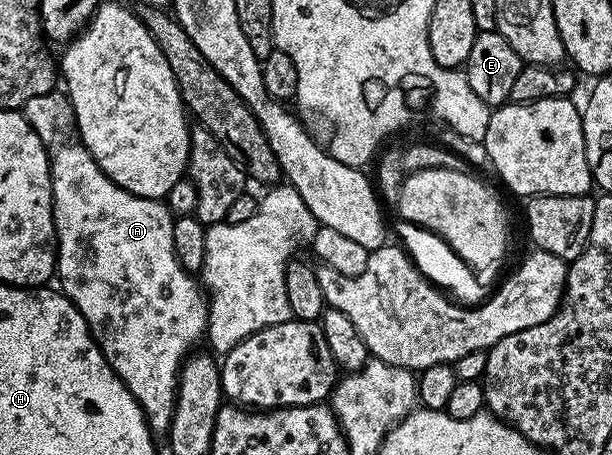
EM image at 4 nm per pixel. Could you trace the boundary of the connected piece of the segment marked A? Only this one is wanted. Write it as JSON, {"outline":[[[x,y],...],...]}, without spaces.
{"outline":[[[82,142],[63,143],[56,151],[50,152],[51,161],[51,208],[53,209],[53,221],[55,222],[55,241],[57,244],[57,283],[67,300],[85,317],[87,327],[95,344],[101,349],[101,353],[109,361],[112,369],[121,377],[121,381],[133,393],[133,397],[141,405],[143,416],[147,418],[147,425],[152,432],[166,432],[171,425],[173,409],[175,408],[175,397],[181,382],[181,368],[185,360],[192,354],[195,342],[204,338],[207,330],[207,308],[208,300],[201,290],[200,284],[191,280],[191,275],[179,264],[175,256],[175,223],[173,212],[166,202],[158,199],[146,199],[140,195],[129,193],[121,189],[113,180],[104,173],[97,165],[97,161],[88,153]]]}

